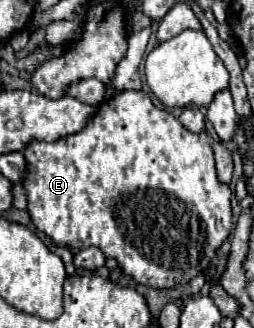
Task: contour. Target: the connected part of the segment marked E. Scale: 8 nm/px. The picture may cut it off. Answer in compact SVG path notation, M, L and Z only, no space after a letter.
M117 91L115 95L107 97L95 111L95 115L87 121L87 125L73 135L61 137L57 141L31 141L25 145L23 155L27 161L27 173L23 179L23 187L27 193L27 213L33 221L33 225L43 231L47 237L53 239L55 245L67 245L71 249L87 249L89 245L99 247L105 257L111 257L119 263L125 275L133 277L135 283L155 287L155 289L169 289L181 283L189 283L195 275L203 273L213 259L219 245L229 237L231 233L231 189L229 185L219 183L215 173L215 161L213 161L213 137L207 133L191 133L187 131L169 111L159 109L153 105L149 95L145 91Z

